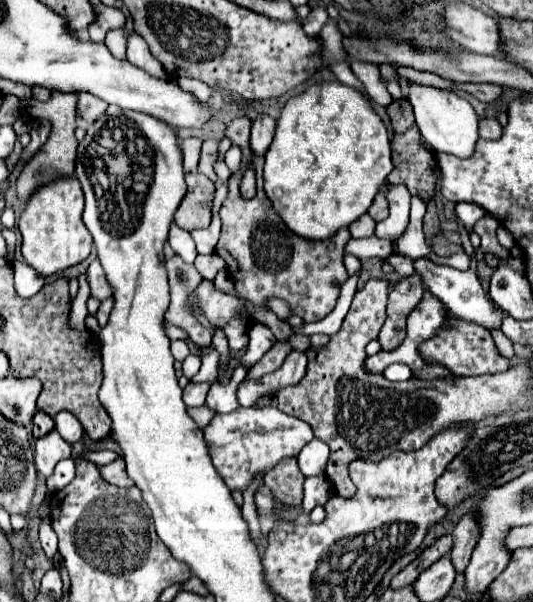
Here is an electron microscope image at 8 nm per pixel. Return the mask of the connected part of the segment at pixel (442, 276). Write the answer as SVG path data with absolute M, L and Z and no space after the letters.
M476 255L471 257L470 271L458 271L454 267L448 267L448 265L436 265L428 259L416 259L414 261L414 271L416 275L422 279L424 287L434 295L438 297L454 315L460 315L462 319L468 319L468 321L474 321L486 329L492 329L492 327L500 327L502 319L506 317L504 311L500 311L492 299L486 297L478 277L476 277L477 257Z

